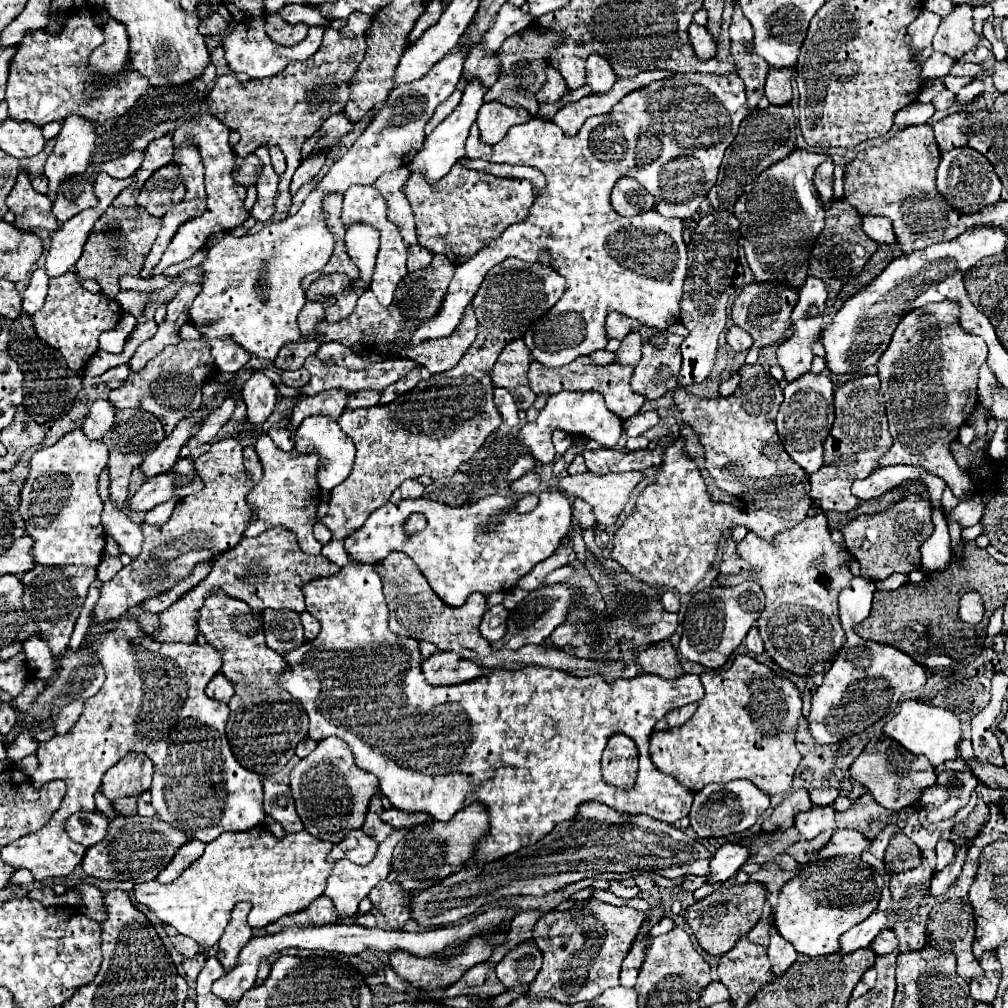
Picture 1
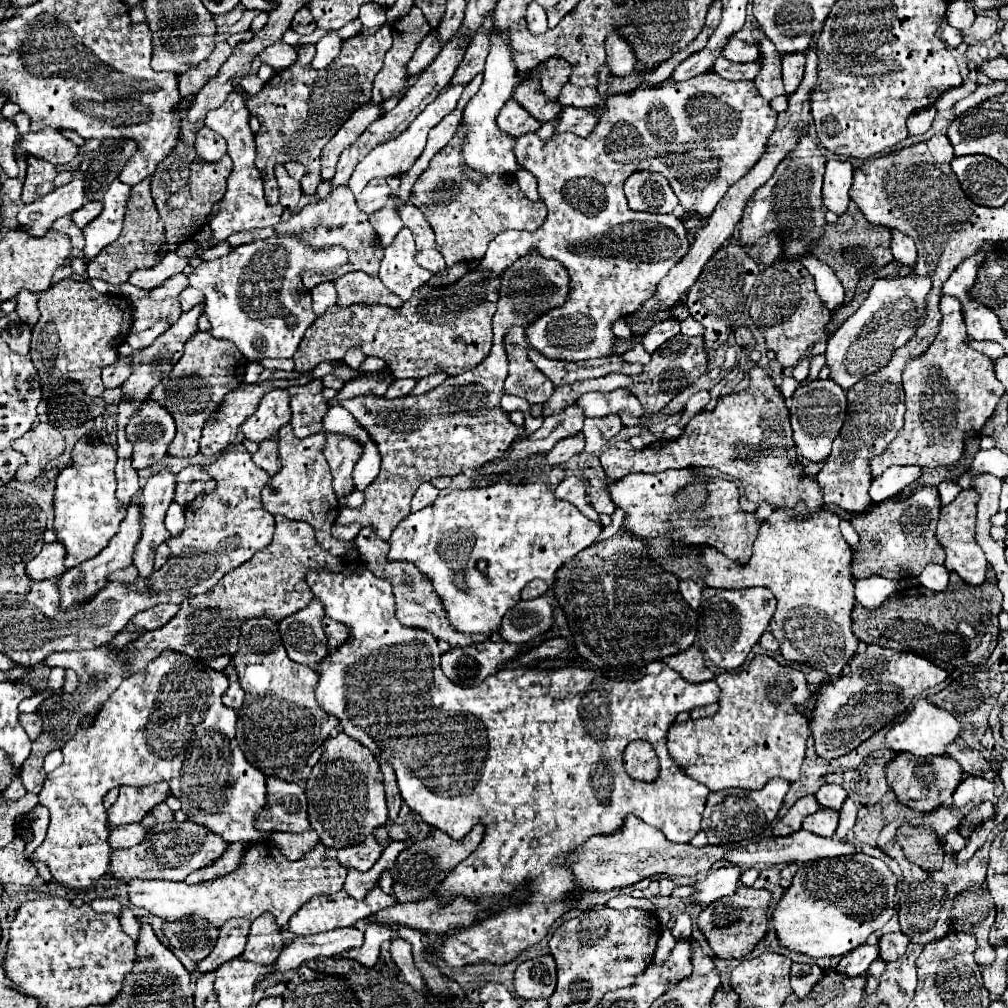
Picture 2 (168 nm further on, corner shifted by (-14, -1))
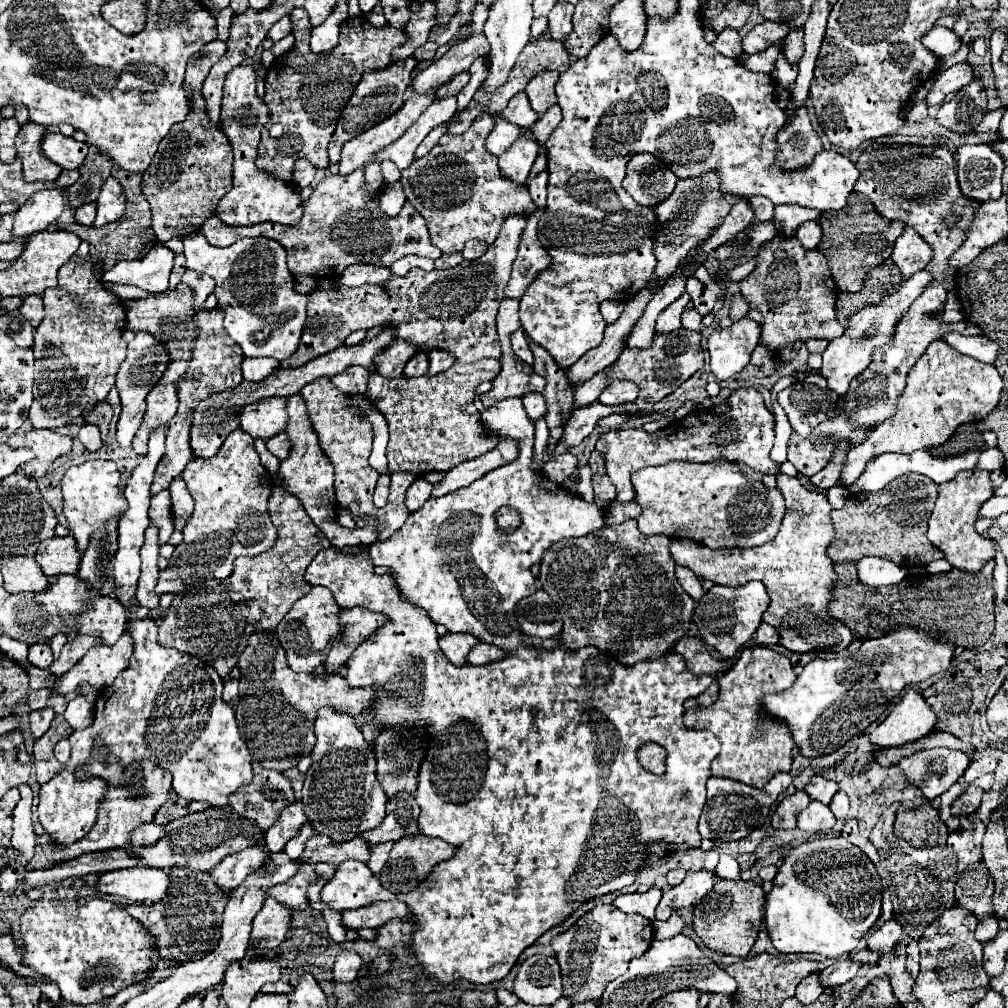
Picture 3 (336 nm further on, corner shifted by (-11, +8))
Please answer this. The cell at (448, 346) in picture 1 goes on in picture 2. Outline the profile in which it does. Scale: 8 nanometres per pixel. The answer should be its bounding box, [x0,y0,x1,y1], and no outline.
[294,269,500,379]

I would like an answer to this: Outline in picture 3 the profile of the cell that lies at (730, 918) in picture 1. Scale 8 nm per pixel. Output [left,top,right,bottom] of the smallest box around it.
[693,880,765,956]

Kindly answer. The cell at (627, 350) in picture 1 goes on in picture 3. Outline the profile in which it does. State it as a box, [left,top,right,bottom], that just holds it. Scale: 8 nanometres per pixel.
[655,292,689,334]

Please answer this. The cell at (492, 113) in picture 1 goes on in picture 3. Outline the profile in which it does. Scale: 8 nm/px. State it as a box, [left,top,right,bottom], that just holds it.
[501,92,539,128]

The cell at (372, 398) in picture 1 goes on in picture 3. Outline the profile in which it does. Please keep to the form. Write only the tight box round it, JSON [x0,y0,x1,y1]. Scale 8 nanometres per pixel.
[401,352,429,378]

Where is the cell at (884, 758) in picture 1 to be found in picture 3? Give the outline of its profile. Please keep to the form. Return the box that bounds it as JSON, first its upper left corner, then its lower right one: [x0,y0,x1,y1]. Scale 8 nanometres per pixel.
[897,750,969,800]

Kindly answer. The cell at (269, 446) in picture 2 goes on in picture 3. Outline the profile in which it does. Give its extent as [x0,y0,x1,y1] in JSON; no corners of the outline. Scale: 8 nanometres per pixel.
[267,432,289,460]

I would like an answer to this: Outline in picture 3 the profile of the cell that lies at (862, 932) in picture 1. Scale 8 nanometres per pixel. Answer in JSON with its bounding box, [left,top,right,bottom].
[819,958,861,988]

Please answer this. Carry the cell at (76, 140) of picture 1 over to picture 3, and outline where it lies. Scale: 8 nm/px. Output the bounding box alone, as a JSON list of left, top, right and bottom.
[13,188,67,236]

